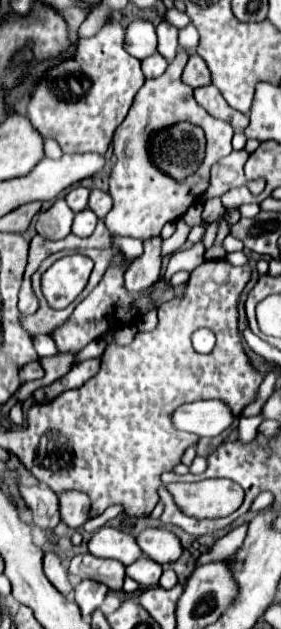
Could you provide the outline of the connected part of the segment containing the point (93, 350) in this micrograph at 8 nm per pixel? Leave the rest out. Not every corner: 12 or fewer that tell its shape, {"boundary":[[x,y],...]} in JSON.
{"boundary":[[92,341],[77,354],[74,364],[101,357],[107,343]]}

